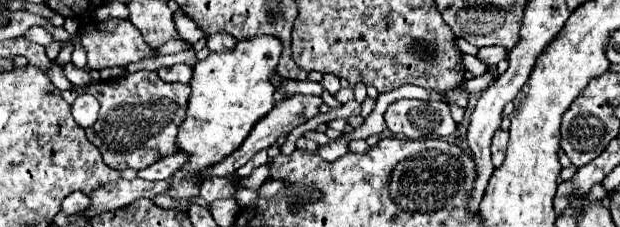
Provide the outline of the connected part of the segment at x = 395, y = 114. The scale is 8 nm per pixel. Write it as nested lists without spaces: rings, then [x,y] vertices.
[[[401,99],[389,105],[385,111],[387,129],[393,135],[403,135],[407,139],[427,139],[427,137],[449,137],[457,123],[453,121],[447,103],[427,103],[415,99]]]

